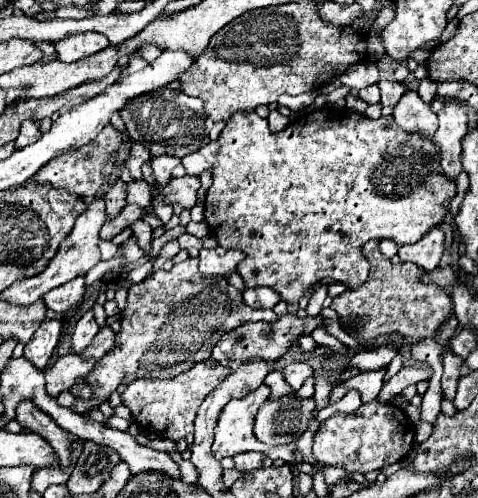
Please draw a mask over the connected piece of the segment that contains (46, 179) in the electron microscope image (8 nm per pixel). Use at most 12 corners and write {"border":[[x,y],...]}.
{"border":[[111,124],[53,158],[31,182],[93,196],[119,148]]}

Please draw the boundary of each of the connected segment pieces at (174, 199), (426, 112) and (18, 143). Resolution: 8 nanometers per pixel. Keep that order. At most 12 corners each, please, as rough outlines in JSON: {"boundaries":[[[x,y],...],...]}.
{"boundaries":[[[171,176],[159,194],[165,204],[191,210],[199,178]],[[407,92],[393,110],[407,132],[435,134],[435,114],[417,92]],[[33,120],[21,124],[15,148],[25,148],[41,138],[39,124]]]}

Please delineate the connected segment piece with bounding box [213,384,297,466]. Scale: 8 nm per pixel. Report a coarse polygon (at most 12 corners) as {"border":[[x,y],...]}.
{"border":[[265,384],[231,400],[219,416],[213,456],[263,452],[297,466],[295,446],[261,444],[255,414],[269,398]]}

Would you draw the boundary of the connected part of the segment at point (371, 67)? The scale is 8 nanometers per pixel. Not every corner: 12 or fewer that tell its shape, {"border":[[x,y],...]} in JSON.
{"border":[[363,60],[347,68],[341,82],[349,88],[377,84],[377,64]]}

